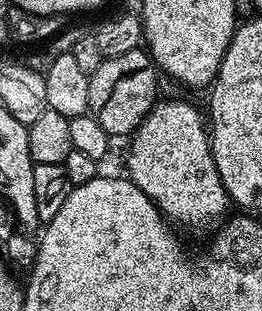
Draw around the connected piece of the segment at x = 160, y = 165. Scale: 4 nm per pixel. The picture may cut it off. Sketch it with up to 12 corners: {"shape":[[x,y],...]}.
{"shape":[[158,100],[124,172],[174,226],[230,212],[202,110]]}

